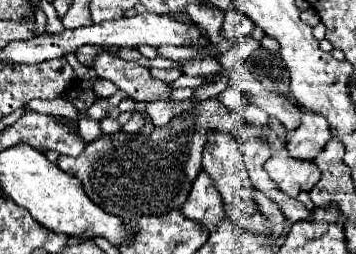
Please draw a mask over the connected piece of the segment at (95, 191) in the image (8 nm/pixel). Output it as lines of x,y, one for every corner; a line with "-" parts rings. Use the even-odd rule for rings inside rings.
205,99
195,109
183,113
183,119
173,117
169,125
155,127
151,131
151,135
137,135
137,133
119,131
115,135
103,135
101,139
87,143
85,151
79,157
61,155
59,169
81,179
89,199
93,203
97,203
99,207
103,207
103,211
107,211
111,215
123,217
125,221
133,221
133,219
139,219
145,215
163,215
163,213
181,209
181,205
187,201
191,185
201,171
201,153
207,145
205,137
209,133
229,133
233,137
239,137
241,123
243,123
241,111
233,111
233,109
225,107
223,103
219,103
217,99

